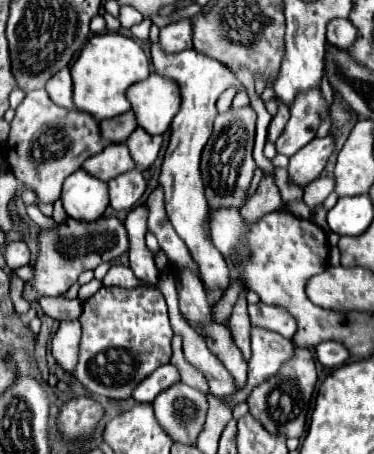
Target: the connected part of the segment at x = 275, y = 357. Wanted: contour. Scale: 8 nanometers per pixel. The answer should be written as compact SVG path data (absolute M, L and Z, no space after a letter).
M252 326L250 336L252 336L252 358L248 362L248 384L244 390L224 399L232 410L238 403L246 401L248 392L256 384L264 382L268 376L274 376L280 370L280 364L292 358L292 342L280 336L278 332Z

